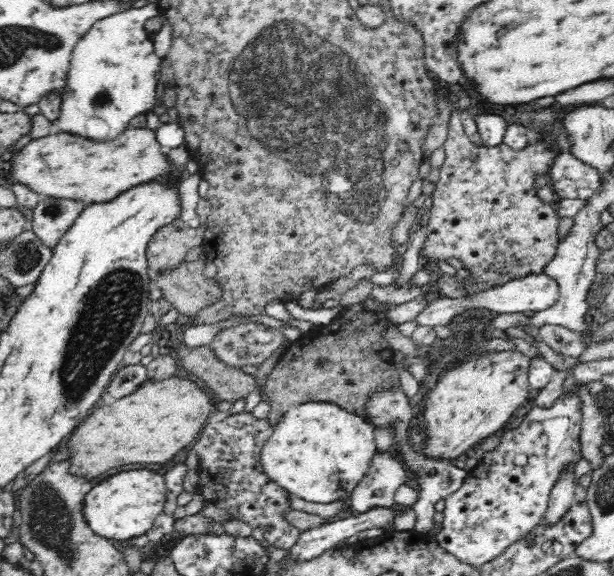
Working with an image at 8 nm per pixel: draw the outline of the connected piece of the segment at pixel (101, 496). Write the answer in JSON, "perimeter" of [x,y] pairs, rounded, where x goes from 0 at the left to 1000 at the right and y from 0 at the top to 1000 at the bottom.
{"perimeter":[[[217,814],[191,821],[155,842],[142,863],[134,889],[145,915],[174,934],[191,939],[213,938],[251,915],[256,896],[267,885],[269,835],[259,821],[239,814]]]}

